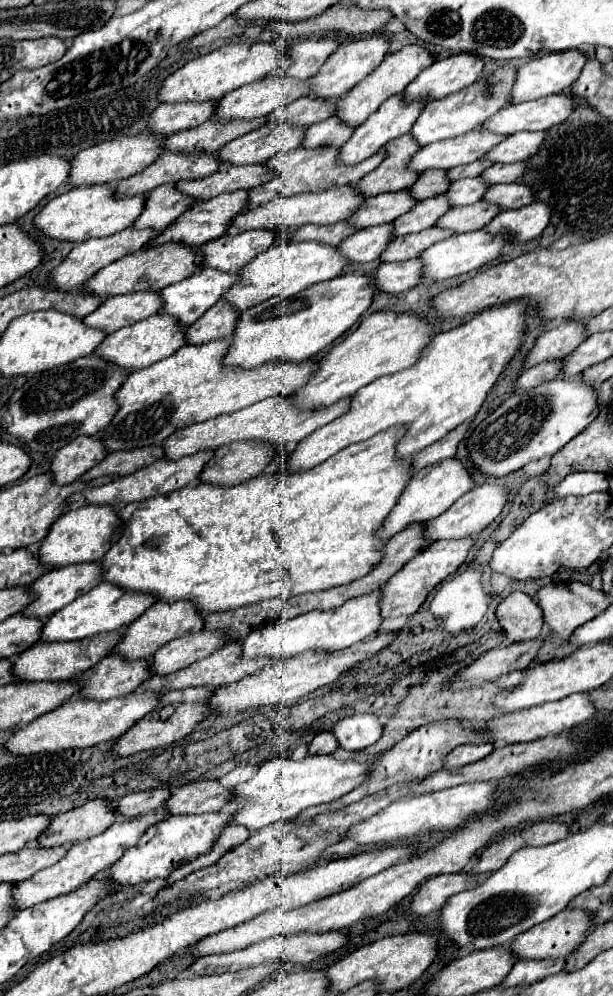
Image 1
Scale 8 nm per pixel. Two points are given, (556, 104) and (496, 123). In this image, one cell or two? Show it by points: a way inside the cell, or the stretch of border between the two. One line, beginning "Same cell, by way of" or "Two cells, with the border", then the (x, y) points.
Same cell, by way of (528, 116)

